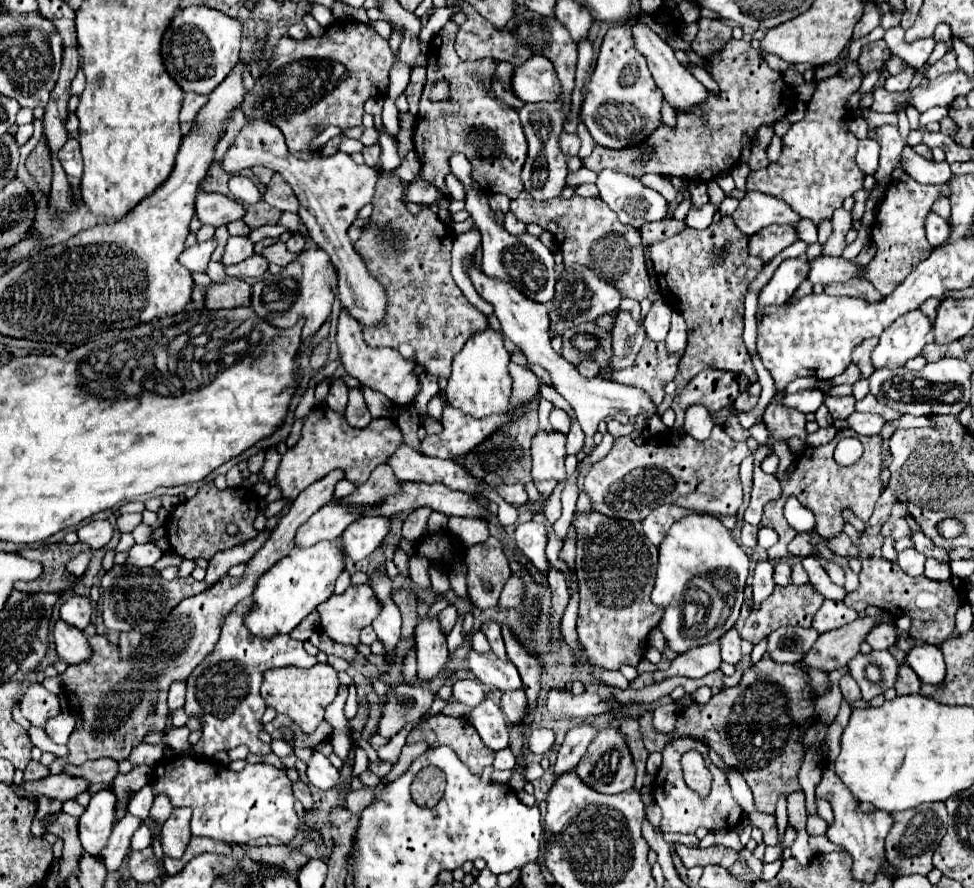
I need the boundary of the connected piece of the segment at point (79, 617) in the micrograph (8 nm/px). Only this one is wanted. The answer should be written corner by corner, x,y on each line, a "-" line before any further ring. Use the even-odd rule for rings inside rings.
72,596
68,598
62,606
60,606
60,618
72,626
76,626
78,630
84,630
90,622
90,602
84,596

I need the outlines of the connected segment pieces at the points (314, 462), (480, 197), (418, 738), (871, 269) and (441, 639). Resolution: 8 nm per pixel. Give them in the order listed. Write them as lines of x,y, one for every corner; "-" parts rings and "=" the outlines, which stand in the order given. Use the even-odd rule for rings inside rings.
318,406
306,418
296,446
288,448
283,454
276,472
276,486
282,488
286,498
296,498
306,486
320,480
334,468
342,468
346,478
360,486
368,480
370,472
378,464
384,464
388,456
402,444
402,430
390,418
374,418
366,428
352,428
344,418
336,418
336,414
326,406
=
454,154
452,156
450,170
464,184
466,212
470,214
470,218
474,220
476,228
482,234
482,244
480,246
482,246
482,254
484,254
484,266
482,266
484,274
488,274
490,278
500,278
500,280
508,282
510,286
520,290
530,300
536,300
536,302
552,300
554,284
556,284
552,252
536,236
530,236
530,234
512,236
496,224
496,216
488,206
488,194
482,192
482,188
478,188
478,182
472,178
472,164
464,158
464,154
=
436,714
408,734
406,744
414,742
426,742
430,748
442,744
450,746
458,754
458,758
472,770
472,774
482,774
482,770
494,760
494,750
490,750
480,740
474,726
464,718
=
916,180
908,182
892,182
888,192
880,204
876,222
872,224
872,242
876,244
876,256
862,268
862,278
868,280
883,296
892,293
892,290
922,262
928,258
933,248
924,234
924,218
932,208
932,202
938,196
948,196
948,186
924,186
=
422,620
416,626
416,658
418,658
418,680
432,682
448,662
446,636
438,620

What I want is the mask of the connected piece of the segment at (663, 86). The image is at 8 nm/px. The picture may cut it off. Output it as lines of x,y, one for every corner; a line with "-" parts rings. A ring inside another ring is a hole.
636,20
632,24
632,36
634,36
634,44
636,44
636,50
646,58
648,62
648,68
654,76
654,82
656,86
662,90
664,98
674,106
674,110
688,110
690,106
696,106
700,102
706,100
708,96
708,90
676,60
674,56
674,50
670,48
670,44
666,40
662,40
648,24
644,24
642,20

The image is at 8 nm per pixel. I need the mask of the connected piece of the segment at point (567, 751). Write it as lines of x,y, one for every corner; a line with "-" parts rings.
580,722
580,724
574,724
566,736
564,736
564,742
558,750
558,760
556,760
556,766
554,766
554,774
560,776
564,772
570,772
578,766
580,758
586,754
590,742
596,738
596,732
600,732
594,724
590,722

